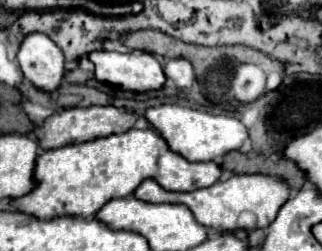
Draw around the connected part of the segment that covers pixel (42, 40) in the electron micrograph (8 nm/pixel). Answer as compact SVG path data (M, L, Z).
M28 34L18 52L18 64L24 78L28 78L38 90L54 92L62 86L64 78L64 54L46 34Z

